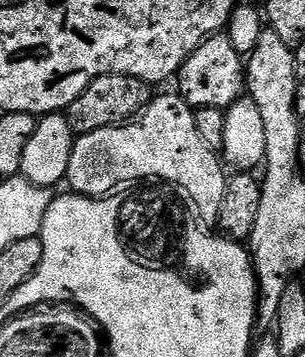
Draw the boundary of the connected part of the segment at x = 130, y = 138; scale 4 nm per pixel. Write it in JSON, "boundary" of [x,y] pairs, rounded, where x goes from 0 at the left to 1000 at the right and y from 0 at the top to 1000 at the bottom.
{"boundary":[[[564,263],[492,275],[446,333],[390,356],[341,356],[249,381],[233,462],[220,462],[213,487],[223,532],[289,557],[341,557],[384,541],[393,524],[511,507],[587,541],[623,594],[675,639],[708,639],[744,479],[715,426],[679,417],[679,403],[652,387],[636,303],[590,263]]]}

